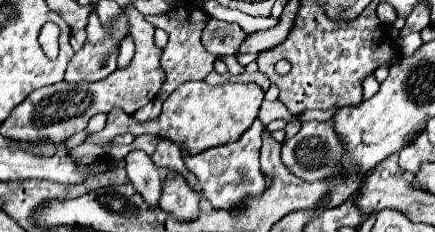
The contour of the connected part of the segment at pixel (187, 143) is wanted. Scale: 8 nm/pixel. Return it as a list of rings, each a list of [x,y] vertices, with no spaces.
[[[188,81],[166,97],[162,115],[154,119],[154,123],[134,123],[132,115],[116,107],[110,111],[106,127],[100,133],[88,135],[86,141],[94,145],[104,145],[122,133],[132,133],[132,135],[154,133],[178,145],[182,143],[190,153],[198,153],[208,147],[224,145],[228,141],[238,139],[258,117],[262,101],[264,101],[264,89],[258,83],[224,83],[218,87],[208,87],[204,81]]]

